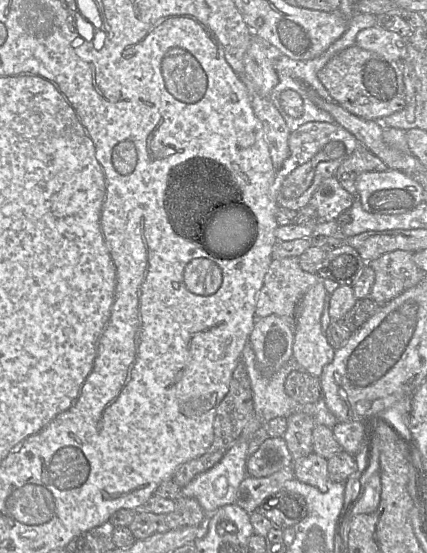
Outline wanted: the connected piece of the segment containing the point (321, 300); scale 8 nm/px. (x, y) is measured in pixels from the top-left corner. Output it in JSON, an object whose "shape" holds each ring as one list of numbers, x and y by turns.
{"shape":[[320,279,306,292,294,315,293,359,301,369,319,378,324,367,333,361,336,351,322,330,321,318,327,295,324,280]]}

